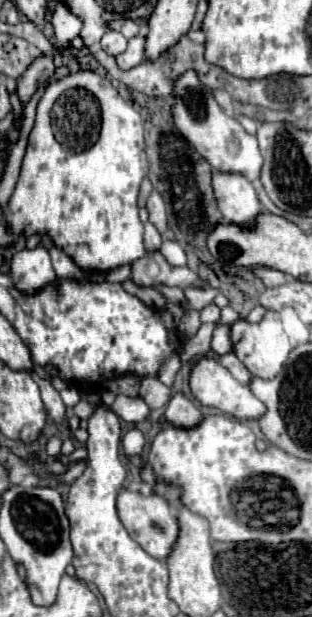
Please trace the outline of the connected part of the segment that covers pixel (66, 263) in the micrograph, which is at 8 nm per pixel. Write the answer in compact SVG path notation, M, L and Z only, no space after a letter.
M51 246L51 260L53 260L53 268L57 272L57 276L77 276L77 280L83 280L83 272L81 268L57 246Z

